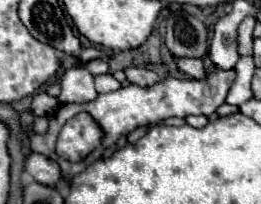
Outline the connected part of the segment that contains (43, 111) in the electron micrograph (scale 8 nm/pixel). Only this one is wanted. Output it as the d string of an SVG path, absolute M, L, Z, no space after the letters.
M41 92L33 98L30 112L33 116L45 116L54 114L59 107L59 100L48 95L46 92Z

